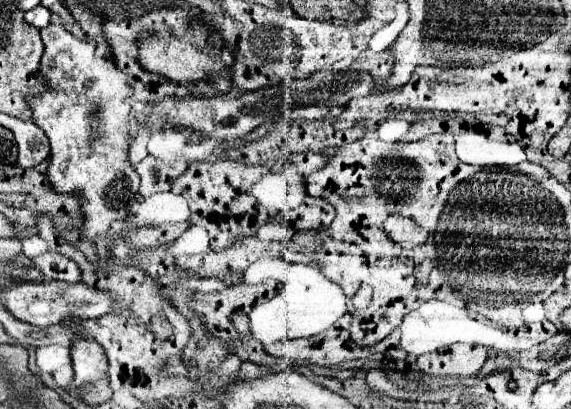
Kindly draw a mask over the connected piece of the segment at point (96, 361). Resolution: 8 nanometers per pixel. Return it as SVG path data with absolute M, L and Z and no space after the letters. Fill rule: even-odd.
M79 338L71 346L75 386L83 386L99 380L107 370L107 358L103 348L91 338Z

